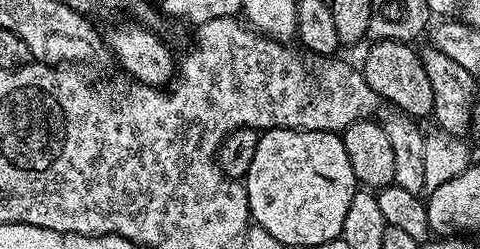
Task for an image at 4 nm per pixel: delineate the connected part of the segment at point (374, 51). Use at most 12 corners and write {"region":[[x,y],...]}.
{"region":[[375,41],[360,68],[387,106],[434,111],[422,58],[405,41]]}

